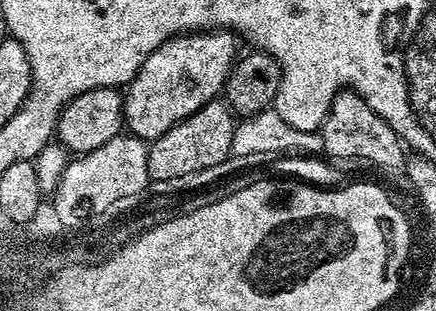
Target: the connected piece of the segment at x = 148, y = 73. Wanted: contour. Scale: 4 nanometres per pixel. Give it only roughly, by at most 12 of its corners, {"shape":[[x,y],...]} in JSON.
{"shape":[[230,31],[164,42],[125,86],[125,128],[149,143],[223,92]]}

